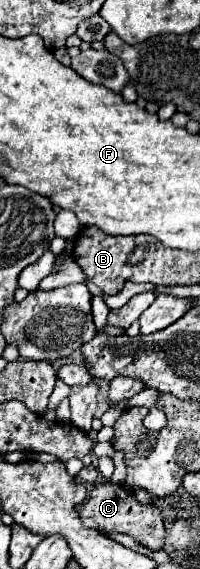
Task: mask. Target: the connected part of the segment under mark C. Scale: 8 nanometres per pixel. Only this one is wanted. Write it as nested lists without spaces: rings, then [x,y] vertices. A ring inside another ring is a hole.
[[[109,482],[97,484],[89,498],[80,505],[79,517],[83,526],[95,528],[95,530],[115,530],[133,536],[137,542],[151,550],[159,550],[165,542],[165,528],[163,528],[163,516],[157,506],[141,506],[133,498],[133,492],[127,490],[123,484],[115,486]]]

